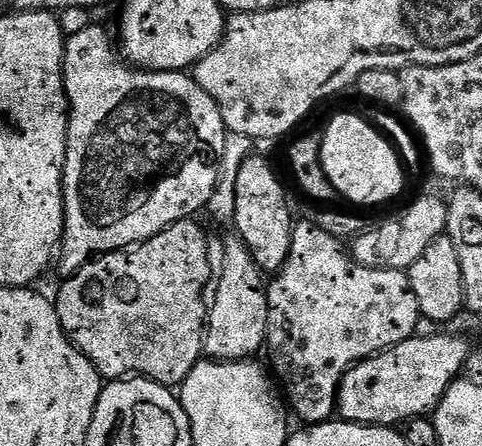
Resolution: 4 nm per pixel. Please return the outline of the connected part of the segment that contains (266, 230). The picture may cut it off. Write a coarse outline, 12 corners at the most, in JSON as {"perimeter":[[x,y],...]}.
{"perimeter":[[259,154],[238,172],[233,227],[262,272],[289,257],[294,219]]}

